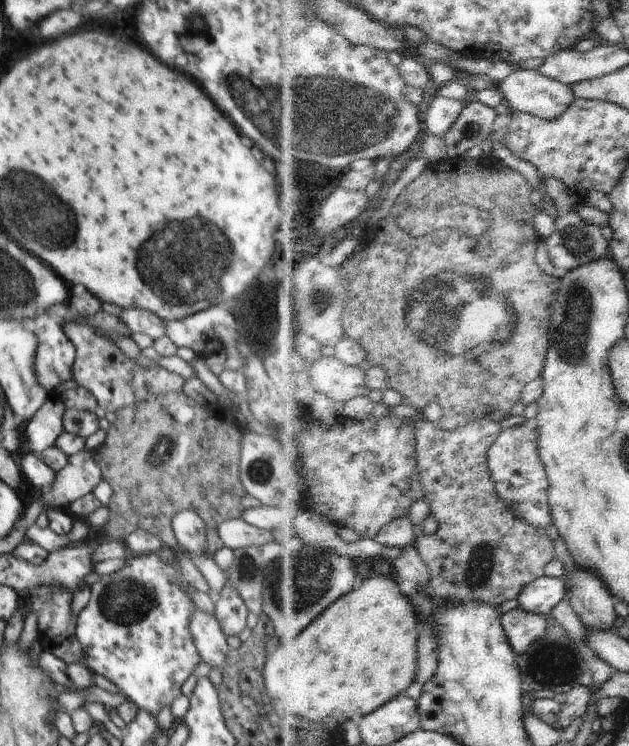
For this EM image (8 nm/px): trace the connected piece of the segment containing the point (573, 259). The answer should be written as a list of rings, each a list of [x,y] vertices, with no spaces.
[[[578,211],[560,215],[556,226],[558,230],[547,244],[550,260],[557,268],[570,272],[610,254],[611,242],[606,240],[602,226],[588,222]]]

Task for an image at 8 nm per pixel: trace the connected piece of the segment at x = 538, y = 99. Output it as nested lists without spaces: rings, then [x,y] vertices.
[[[526,68],[516,70],[500,85],[511,111],[534,114],[534,116],[540,116],[540,118],[546,118],[546,120],[560,118],[564,112],[568,112],[568,108],[578,99],[574,88],[571,88],[570,85],[548,78],[537,70],[526,70]]]

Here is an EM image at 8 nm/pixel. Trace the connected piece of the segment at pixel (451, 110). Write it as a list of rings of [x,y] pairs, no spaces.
[[[437,97],[425,115],[425,130],[434,136],[448,136],[458,124],[468,103],[462,100]]]

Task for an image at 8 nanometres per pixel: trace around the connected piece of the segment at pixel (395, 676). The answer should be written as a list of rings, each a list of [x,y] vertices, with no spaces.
[[[374,576],[374,578],[364,580],[362,586],[354,592],[350,592],[346,598],[342,598],[338,604],[334,604],[330,610],[326,610],[326,614],[322,615],[318,620],[314,620],[307,630],[304,630],[298,636],[288,636],[286,639],[280,639],[278,647],[269,654],[262,670],[262,680],[264,680],[264,688],[266,696],[270,698],[272,708],[276,708],[274,712],[278,716],[302,716],[306,720],[314,723],[320,723],[328,720],[328,718],[338,718],[340,722],[345,724],[354,719],[357,714],[363,718],[373,714],[376,710],[382,708],[383,705],[388,704],[394,698],[401,696],[403,693],[417,682],[419,664],[420,646],[418,646],[418,638],[420,638],[421,620],[416,614],[416,606],[412,604],[412,600],[407,594],[402,591],[402,586],[390,578],[390,576]]]

